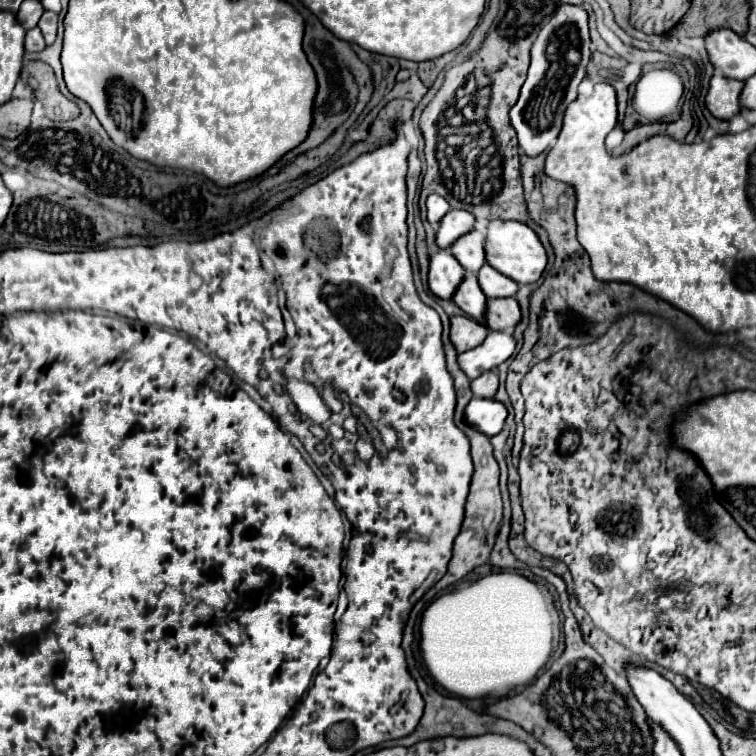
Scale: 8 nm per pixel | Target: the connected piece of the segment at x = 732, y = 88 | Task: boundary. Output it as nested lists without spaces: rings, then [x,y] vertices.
[[[713,76],[709,80],[709,90],[705,96],[707,110],[719,120],[729,120],[733,114],[741,110],[739,106],[741,90],[743,90],[743,82],[725,76]]]

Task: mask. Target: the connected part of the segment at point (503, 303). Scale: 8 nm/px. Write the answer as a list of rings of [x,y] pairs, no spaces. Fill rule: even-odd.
[[[493,298],[487,300],[485,306],[485,326],[489,330],[513,332],[517,322],[521,320],[519,304],[515,298]]]

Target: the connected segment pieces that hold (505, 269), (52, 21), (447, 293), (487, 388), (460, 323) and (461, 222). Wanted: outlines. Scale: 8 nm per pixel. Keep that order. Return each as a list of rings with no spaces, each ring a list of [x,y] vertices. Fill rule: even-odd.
[[[505,220],[489,222],[487,238],[485,238],[485,260],[489,266],[505,274],[507,278],[515,280],[517,284],[537,282],[547,266],[547,254],[537,234],[523,222],[505,222]]]
[[[43,12],[41,20],[39,20],[39,28],[45,36],[45,42],[47,44],[53,44],[55,42],[55,36],[57,36],[57,14],[55,12]]]
[[[437,250],[429,254],[429,290],[437,298],[451,298],[451,292],[459,286],[459,280],[463,280],[463,268],[459,262],[447,252]]]
[[[491,370],[471,382],[471,392],[475,398],[493,398],[497,392],[497,386],[499,386],[499,376],[497,372]]]
[[[453,316],[451,318],[451,342],[455,346],[455,350],[461,354],[461,352],[467,352],[475,346],[481,344],[481,340],[487,336],[487,328],[467,316]]]
[[[449,210],[439,222],[435,244],[439,248],[447,248],[447,244],[451,244],[455,236],[463,236],[463,232],[469,232],[473,224],[475,224],[475,218],[467,210]]]

